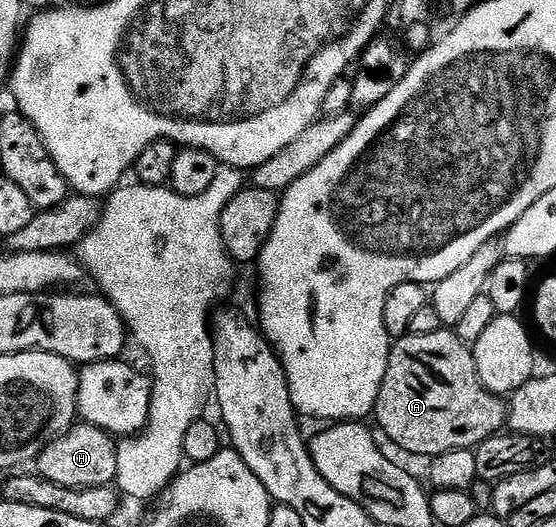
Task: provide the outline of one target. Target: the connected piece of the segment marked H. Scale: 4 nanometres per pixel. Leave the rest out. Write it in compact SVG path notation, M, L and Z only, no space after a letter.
M77 422L58 440L51 441L42 450L35 461L36 471L43 478L68 488L112 485L117 478L117 446L118 441L108 432L84 422Z

